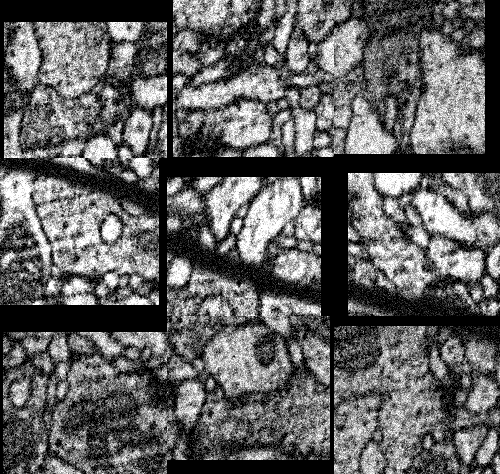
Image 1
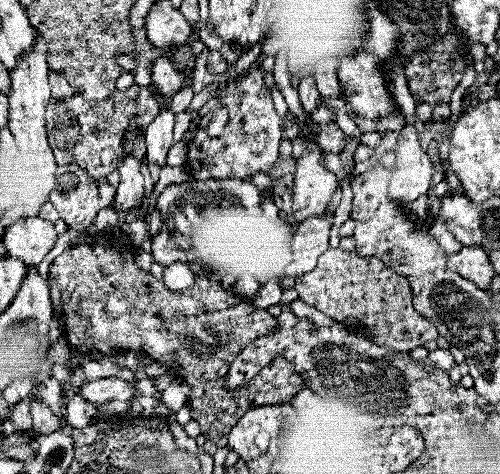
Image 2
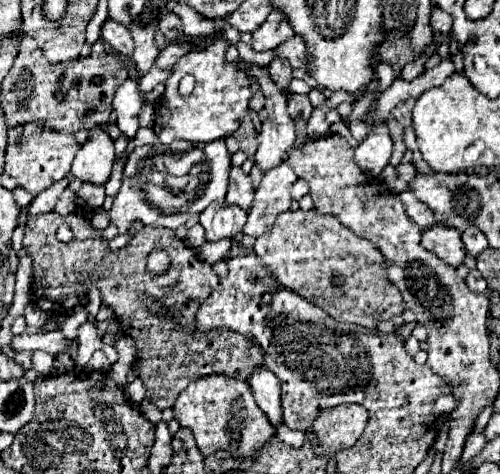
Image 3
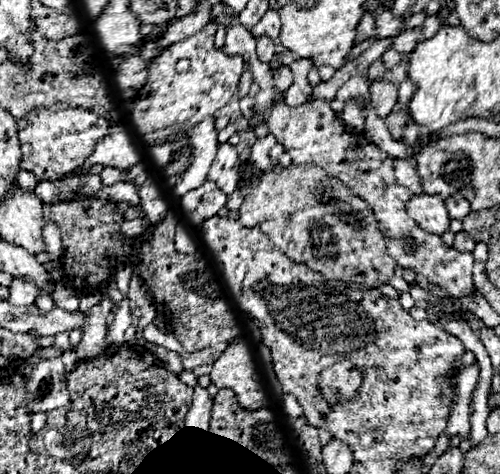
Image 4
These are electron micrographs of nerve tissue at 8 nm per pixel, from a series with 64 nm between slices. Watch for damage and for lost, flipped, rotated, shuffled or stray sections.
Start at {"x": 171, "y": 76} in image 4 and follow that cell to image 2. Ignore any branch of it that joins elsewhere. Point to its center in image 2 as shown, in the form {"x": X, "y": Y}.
{"x": 250, "y": 140}

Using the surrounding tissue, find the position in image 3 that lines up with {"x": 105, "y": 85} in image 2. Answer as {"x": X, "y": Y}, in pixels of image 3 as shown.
{"x": 70, "y": 47}

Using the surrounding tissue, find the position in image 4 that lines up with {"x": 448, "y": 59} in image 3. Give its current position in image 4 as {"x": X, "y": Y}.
{"x": 440, "y": 6}

